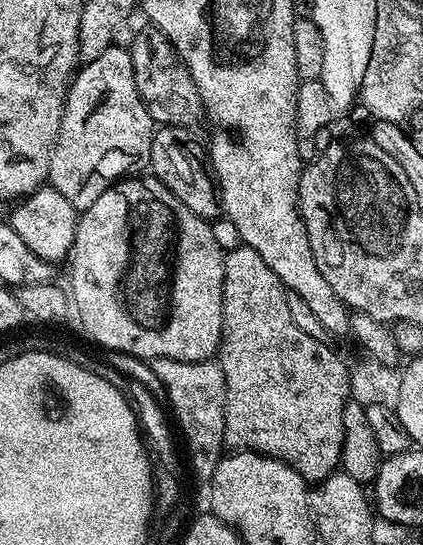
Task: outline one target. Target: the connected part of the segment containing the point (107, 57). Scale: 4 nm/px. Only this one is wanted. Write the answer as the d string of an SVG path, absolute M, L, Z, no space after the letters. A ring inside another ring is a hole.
M106 49L104 55L85 62L75 72L70 88L66 90L66 106L60 123L58 142L50 154L49 184L56 191L60 191L60 195L64 195L64 199L68 199L74 209L81 211L92 207L92 203L96 203L96 199L100 199L100 195L104 195L104 191L115 181L137 170L134 168L141 161L142 164L149 162L155 128L155 123L146 110L146 104L138 94L130 49Z

